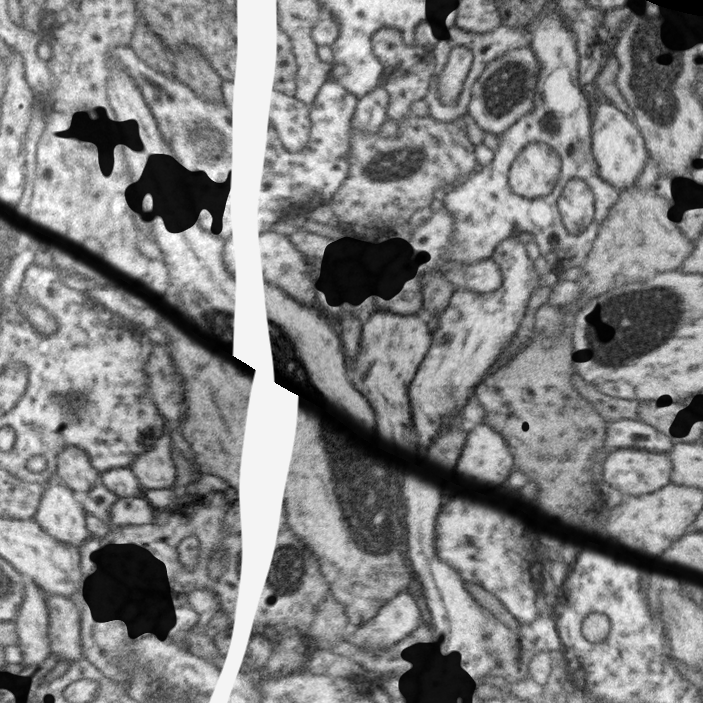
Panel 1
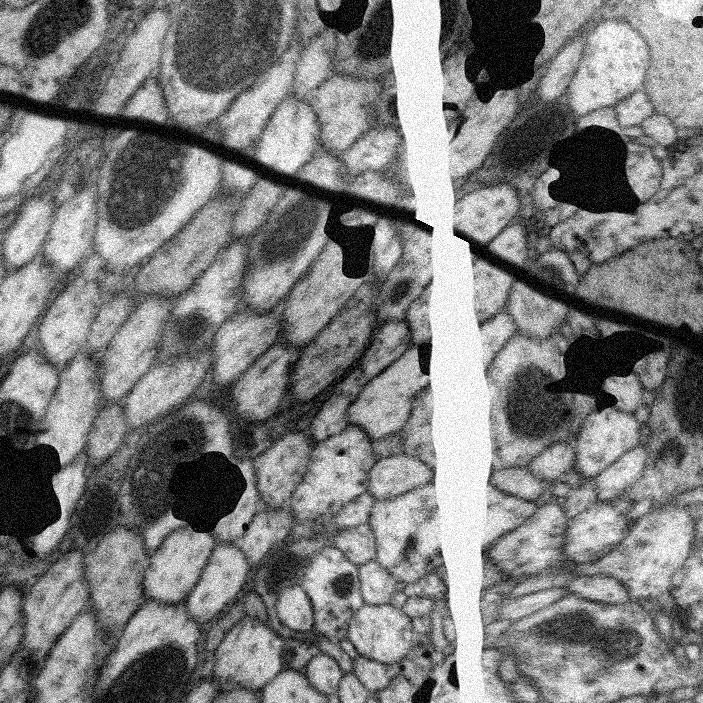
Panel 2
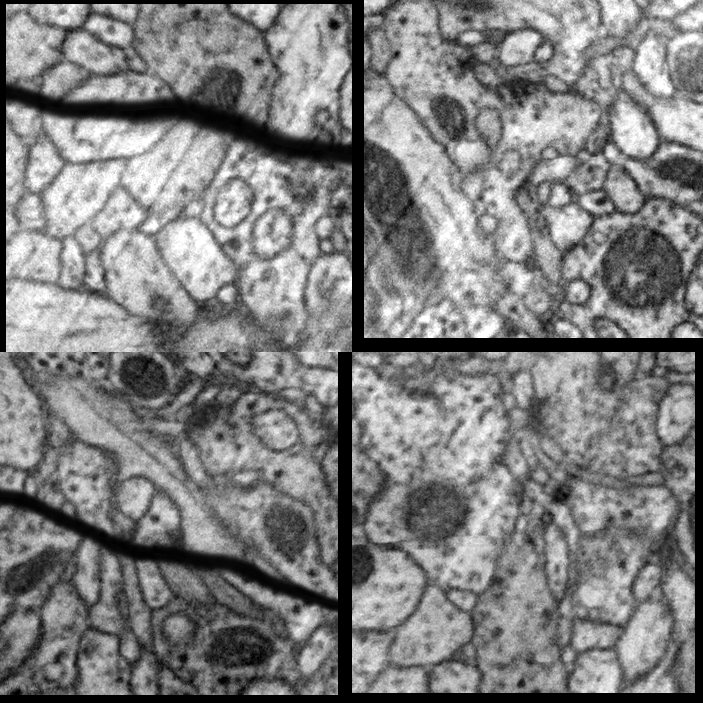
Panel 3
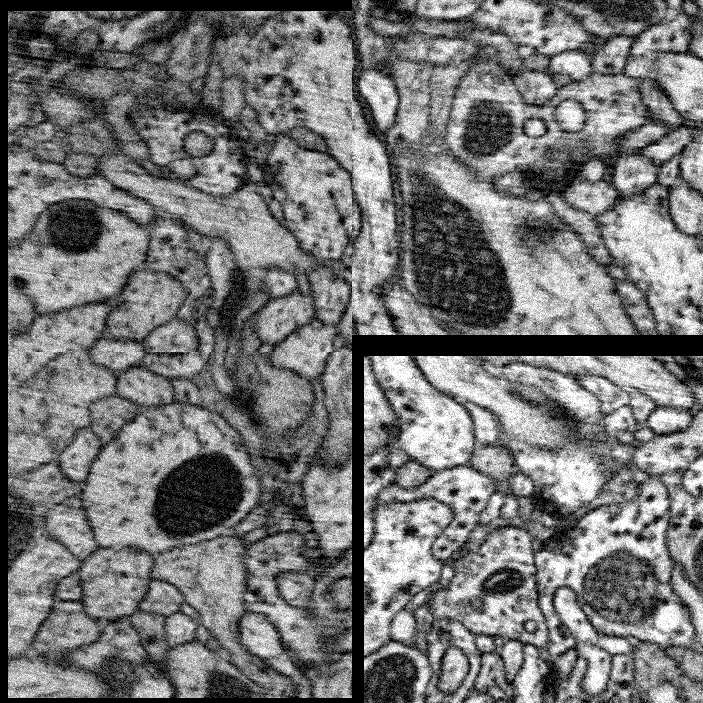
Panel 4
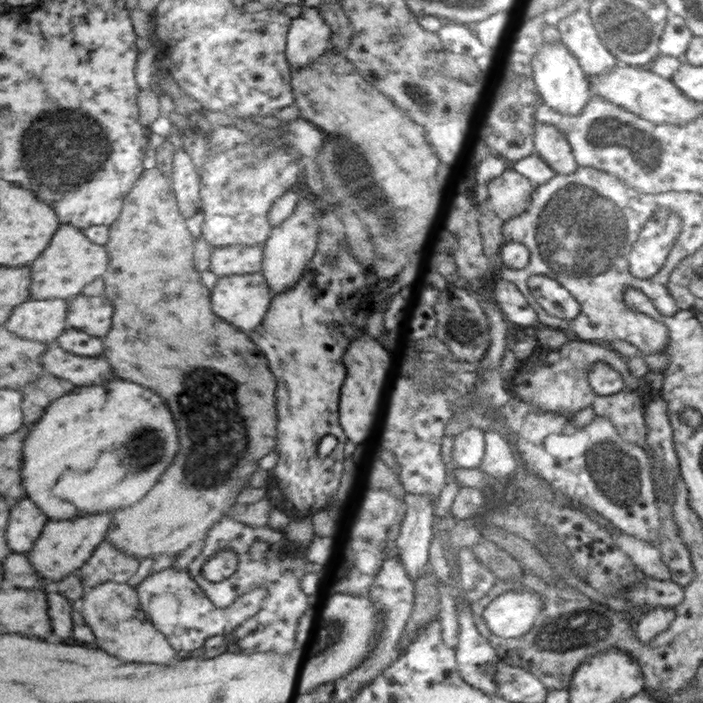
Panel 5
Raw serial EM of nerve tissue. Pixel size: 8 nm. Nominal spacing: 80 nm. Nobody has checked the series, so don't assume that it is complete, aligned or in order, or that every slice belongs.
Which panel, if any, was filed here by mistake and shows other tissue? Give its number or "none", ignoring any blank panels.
2

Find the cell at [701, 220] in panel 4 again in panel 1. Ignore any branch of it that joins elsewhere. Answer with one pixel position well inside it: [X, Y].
[72, 465]

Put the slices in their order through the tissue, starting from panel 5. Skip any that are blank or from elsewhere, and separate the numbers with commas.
5, 3, 1, 4

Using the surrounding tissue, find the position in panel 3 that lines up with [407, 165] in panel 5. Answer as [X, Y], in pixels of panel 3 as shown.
[432, 182]

